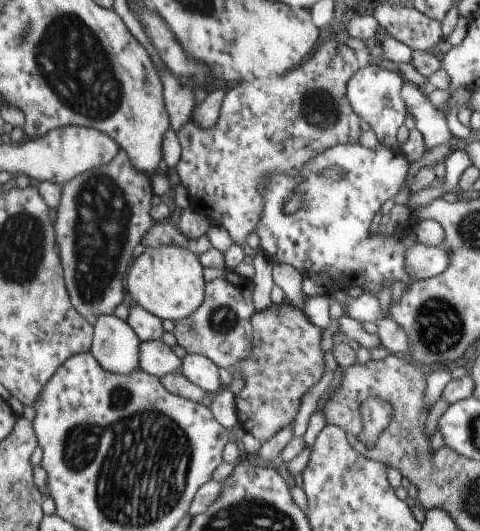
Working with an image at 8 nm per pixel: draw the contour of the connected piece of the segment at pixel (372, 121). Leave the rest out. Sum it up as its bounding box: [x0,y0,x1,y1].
[346,63,406,150]

